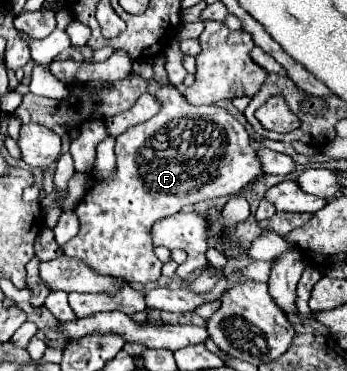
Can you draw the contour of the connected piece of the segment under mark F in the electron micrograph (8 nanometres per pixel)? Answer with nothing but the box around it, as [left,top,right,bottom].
[63,61,261,285]

